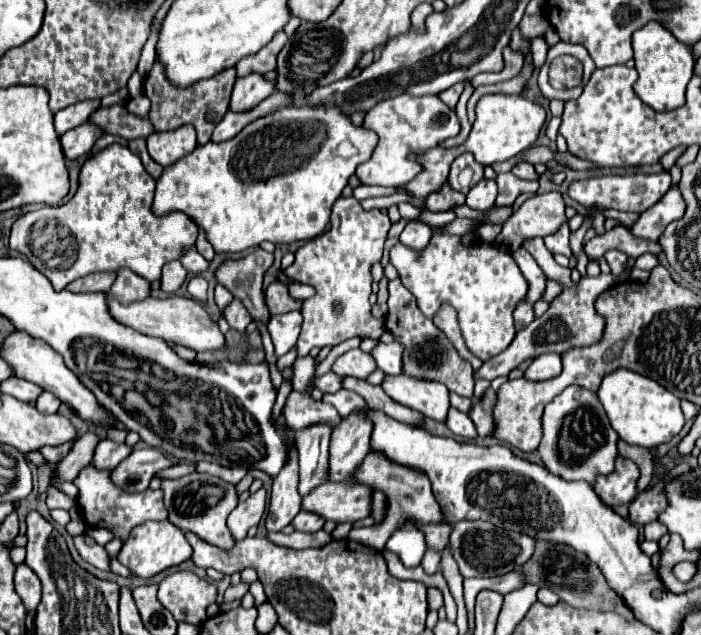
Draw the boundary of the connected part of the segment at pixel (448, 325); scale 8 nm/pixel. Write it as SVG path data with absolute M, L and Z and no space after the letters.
M444 304L438 312L436 312L436 316L434 316L434 324L450 338L450 342L456 346L456 350L460 352L460 356L464 356L470 364L472 364L472 368L474 371L477 371L480 366L482 366L482 360L480 358L476 358L470 350L468 350L468 346L464 344L464 338L462 338L462 332L460 332L460 326L458 326L458 314L456 314L456 310L450 306L450 304Z

